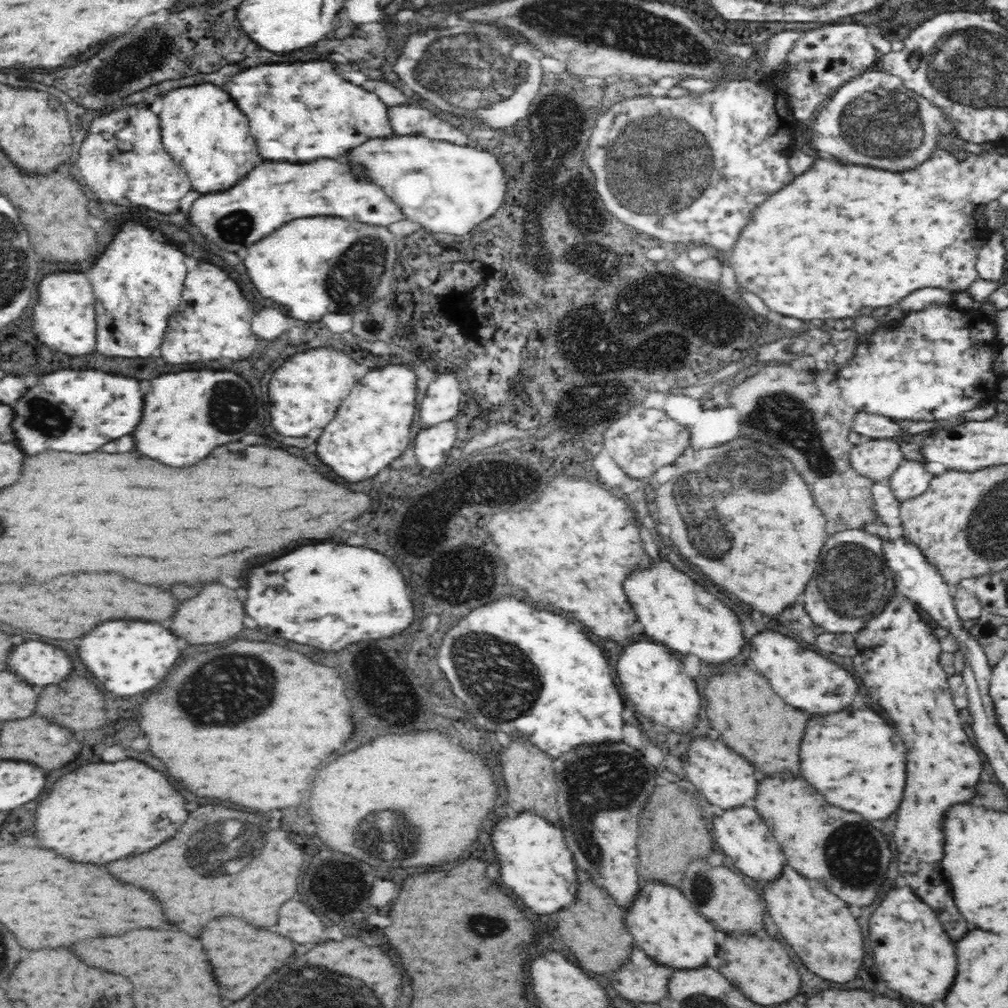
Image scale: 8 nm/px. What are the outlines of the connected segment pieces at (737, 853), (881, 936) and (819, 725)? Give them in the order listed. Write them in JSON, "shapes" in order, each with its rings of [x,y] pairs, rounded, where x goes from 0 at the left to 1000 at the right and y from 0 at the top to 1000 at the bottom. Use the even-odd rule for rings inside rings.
{"shapes":[[[[730,800],[730,802],[720,802],[714,810],[706,813],[708,817],[709,835],[716,841],[716,846],[724,849],[728,859],[748,872],[751,877],[756,877],[758,873],[768,873],[772,865],[776,865],[776,857],[780,857],[780,851],[776,849],[776,843],[766,829],[766,825],[760,821],[756,812],[750,808],[748,802],[742,800]]],[[[889,879],[879,885],[863,909],[861,927],[869,960],[885,982],[917,998],[925,998],[927,992],[938,988],[938,980],[946,974],[946,935],[940,931],[929,905],[921,901],[905,881]]],[[[835,702],[835,706],[827,706],[827,708],[821,708],[821,710],[806,710],[802,720],[800,720],[800,728],[796,732],[796,738],[794,738],[794,764],[798,768],[798,772],[815,786],[815,790],[827,798],[827,800],[833,800],[837,804],[843,804],[843,806],[851,806],[855,808],[859,813],[875,813],[875,812],[881,812],[885,806],[889,806],[891,802],[891,794],[895,794],[895,782],[899,778],[899,742],[895,738],[895,732],[885,724],[885,720],[881,720],[881,716],[871,710],[869,706],[861,704],[861,702]]]]}

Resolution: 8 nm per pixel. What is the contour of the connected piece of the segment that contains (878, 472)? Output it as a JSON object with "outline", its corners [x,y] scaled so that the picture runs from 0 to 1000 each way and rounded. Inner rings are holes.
{"outline":[[[856,435],[851,442],[843,444],[841,450],[843,462],[851,471],[860,472],[865,478],[881,477],[885,469],[898,455],[889,437],[886,436],[860,436]]]}

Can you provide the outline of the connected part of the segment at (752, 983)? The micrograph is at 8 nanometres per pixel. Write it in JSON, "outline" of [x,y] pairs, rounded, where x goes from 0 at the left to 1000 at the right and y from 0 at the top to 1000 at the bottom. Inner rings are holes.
{"outline":[[[722,927],[712,942],[720,942],[712,944],[712,948],[718,950],[714,954],[714,964],[750,996],[772,997],[790,988],[794,978],[794,964],[782,948],[780,940],[766,929],[756,931],[750,927]]]}

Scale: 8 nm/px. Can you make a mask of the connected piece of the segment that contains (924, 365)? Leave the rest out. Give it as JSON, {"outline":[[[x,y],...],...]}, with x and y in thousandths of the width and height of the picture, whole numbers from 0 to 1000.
{"outline":[[[945,303],[921,304],[914,309],[903,309],[891,317],[893,321],[879,321],[871,323],[871,329],[863,329],[863,333],[857,333],[855,339],[849,343],[846,354],[841,358],[841,363],[834,365],[829,372],[831,383],[834,385],[836,396],[843,400],[849,408],[857,408],[863,411],[872,412],[884,418],[936,418],[952,413],[954,409],[966,407],[968,403],[974,403],[983,397],[990,396],[991,381],[996,372],[992,372],[985,366],[986,354],[996,343],[995,339],[989,334],[989,322],[985,313],[975,311],[968,312],[967,309],[952,308]]]}

